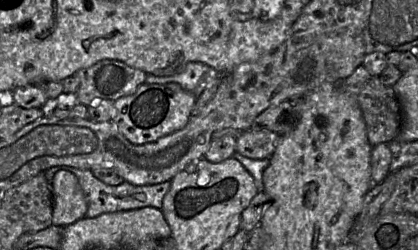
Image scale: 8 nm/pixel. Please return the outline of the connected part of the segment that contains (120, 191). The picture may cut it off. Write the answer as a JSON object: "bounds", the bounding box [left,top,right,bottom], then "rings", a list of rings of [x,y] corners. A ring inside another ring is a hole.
{"bounds":[44,166,170,218],"rings":[[[54,166],[45,170],[44,174],[49,184],[51,183],[55,173],[60,170],[71,172],[77,177],[87,201],[88,209],[86,212],[86,217],[88,218],[95,218],[103,213],[128,211],[144,207],[154,207],[161,209],[163,198],[170,188],[169,181],[159,184],[140,186],[133,185],[127,181],[123,181],[116,186],[108,185],[97,179],[92,174],[90,169],[78,169],[71,166]]]}

